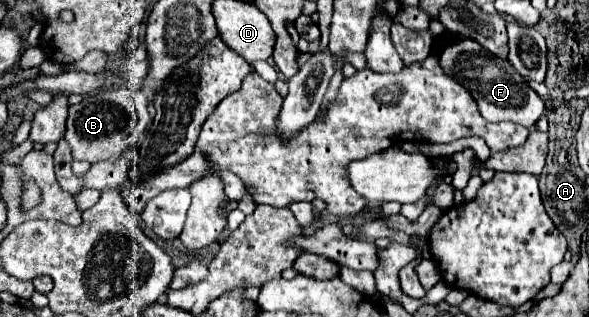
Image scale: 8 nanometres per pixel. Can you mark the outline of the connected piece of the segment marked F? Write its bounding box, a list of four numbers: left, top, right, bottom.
[438,35,546,127]

